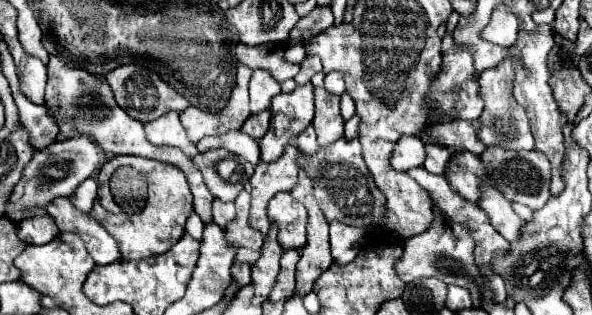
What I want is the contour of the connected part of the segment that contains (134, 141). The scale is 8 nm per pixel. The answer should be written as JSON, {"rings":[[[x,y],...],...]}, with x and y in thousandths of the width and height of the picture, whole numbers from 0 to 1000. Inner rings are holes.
{"rings":[[[83,178],[83,203],[79,203],[79,330],[100,330],[100,343],[106,343],[117,368],[123,368],[127,400],[137,413],[137,425],[154,432],[177,483],[198,495],[198,489],[221,489],[221,495],[242,495],[242,502],[258,502],[269,514],[282,514],[292,521],[299,533],[306,533],[316,559],[323,616],[326,616],[326,660],[329,673],[340,686],[340,698],[350,711],[360,698],[356,686],[356,648],[360,648],[360,616],[353,610],[353,597],[343,578],[343,552],[333,540],[333,527],[326,527],[323,502],[313,495],[306,476],[299,470],[285,470],[285,463],[258,463],[248,438],[245,438],[245,400],[225,375],[218,375],[211,362],[211,349],[204,349],[198,337],[198,324],[191,317],[188,279],[181,273],[174,241],[160,241],[150,235],[137,216],[120,216],[106,178]]]}

